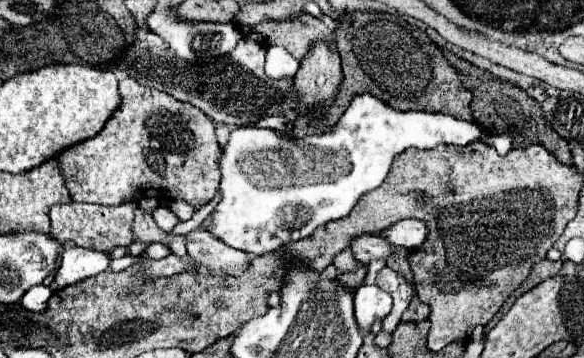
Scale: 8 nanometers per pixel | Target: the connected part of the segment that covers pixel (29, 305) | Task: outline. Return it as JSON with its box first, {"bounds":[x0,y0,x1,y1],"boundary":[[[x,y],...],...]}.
{"bounds":[20,284,52,314],"boundary":[[[38,284],[36,288],[30,288],[30,290],[22,296],[20,304],[22,304],[28,312],[44,314],[44,310],[46,310],[46,302],[50,300],[50,296],[52,296],[52,290],[50,290],[48,286]]]}

